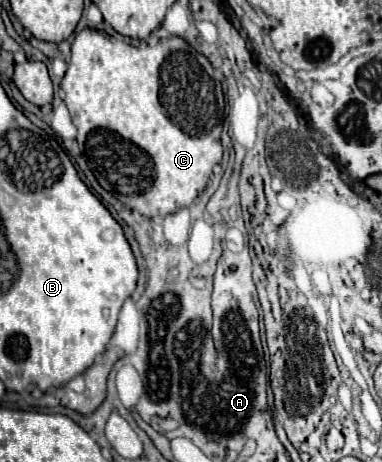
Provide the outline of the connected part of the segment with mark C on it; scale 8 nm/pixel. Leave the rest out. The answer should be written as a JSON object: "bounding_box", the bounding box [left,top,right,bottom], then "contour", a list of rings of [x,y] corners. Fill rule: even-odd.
{"bounding_box":[61,29,225,217],"contour":[[[83,29],[77,33],[73,45],[71,45],[71,59],[69,59],[69,67],[67,73],[61,81],[61,89],[65,91],[65,105],[71,111],[71,119],[77,127],[77,143],[87,159],[89,169],[93,171],[93,175],[97,177],[99,185],[103,189],[107,189],[113,197],[117,197],[121,203],[125,203],[127,207],[139,211],[145,217],[165,217],[169,213],[175,213],[181,207],[189,207],[195,197],[199,195],[201,189],[205,189],[213,167],[221,161],[223,149],[221,149],[221,129],[223,129],[223,109],[225,109],[225,101],[223,101],[223,91],[221,91],[221,81],[215,77],[215,69],[209,63],[209,59],[205,55],[201,55],[197,49],[193,49],[185,39],[181,37],[167,37],[165,43],[157,43],[157,45],[141,45],[139,47],[136,40],[130,43],[124,39],[115,39],[103,31],[95,31],[95,29]]]}

